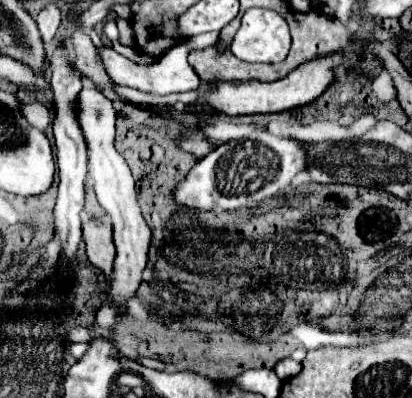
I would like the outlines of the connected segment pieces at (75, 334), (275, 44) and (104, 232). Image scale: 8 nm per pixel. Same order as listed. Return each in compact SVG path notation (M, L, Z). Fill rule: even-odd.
M81 326L69 329L67 337L71 342L82 343L90 343L94 339L94 337L88 332L88 329Z
M252 8L242 16L242 28L234 36L230 50L236 58L244 62L282 62L290 50L290 30L286 20L276 10L260 10Z
M92 218L82 226L82 232L84 232L84 244L86 244L86 254L90 264L96 266L108 278L116 256L114 242L112 242L112 226Z

